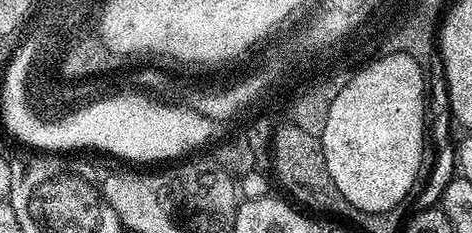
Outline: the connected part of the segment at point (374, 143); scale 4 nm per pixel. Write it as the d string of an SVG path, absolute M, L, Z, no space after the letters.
M389 57L389 61L382 59L381 65L365 68L365 73L357 76L357 81L349 84L349 89L341 92L341 97L335 98L335 104L329 109L329 129L325 129L325 153L329 153L329 169L333 169L333 177L337 177L337 185L341 185L341 193L349 197L349 201L357 201L357 205L365 205L365 209L385 209L385 205L395 208L402 204L409 192L414 192L413 184L421 173L421 160L425 157L427 139L423 135L421 125L425 119L421 115L421 80L417 76L417 65L409 61L409 57Z

